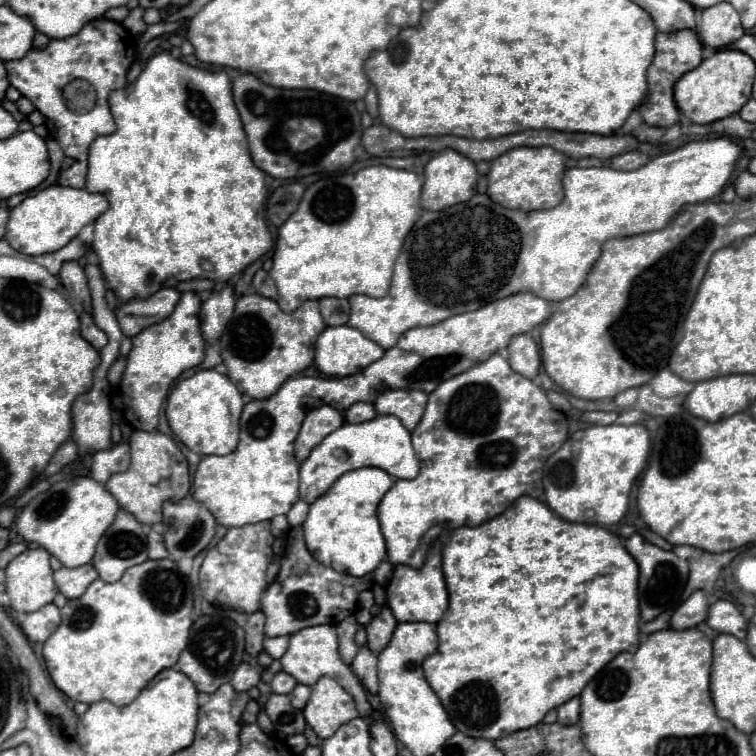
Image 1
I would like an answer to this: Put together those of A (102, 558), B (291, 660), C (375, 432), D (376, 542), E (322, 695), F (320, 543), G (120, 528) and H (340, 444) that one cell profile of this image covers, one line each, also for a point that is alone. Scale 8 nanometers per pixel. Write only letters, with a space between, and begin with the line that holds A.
A G
B
C H
D F
E

